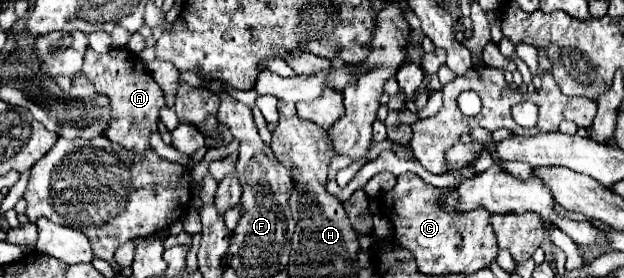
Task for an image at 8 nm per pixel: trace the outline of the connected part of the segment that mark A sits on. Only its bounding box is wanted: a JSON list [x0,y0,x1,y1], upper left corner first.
[82,48,164,152]

